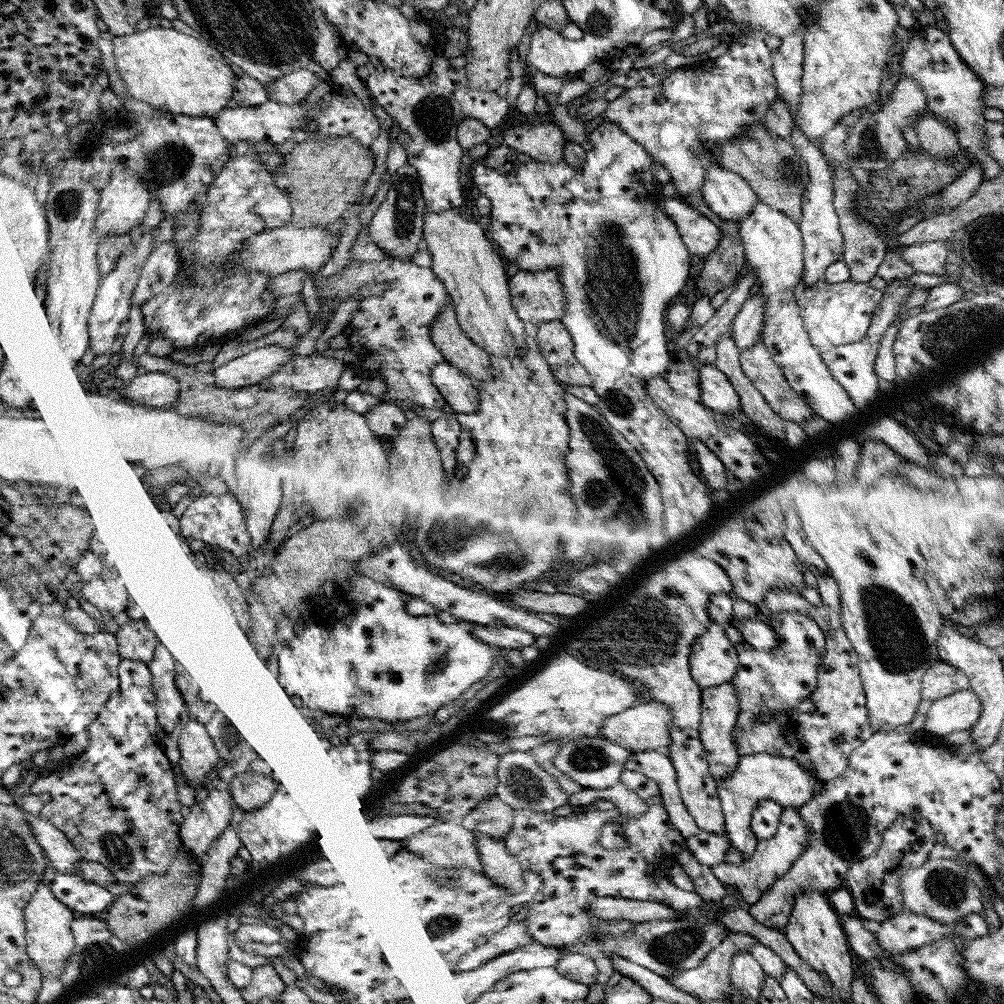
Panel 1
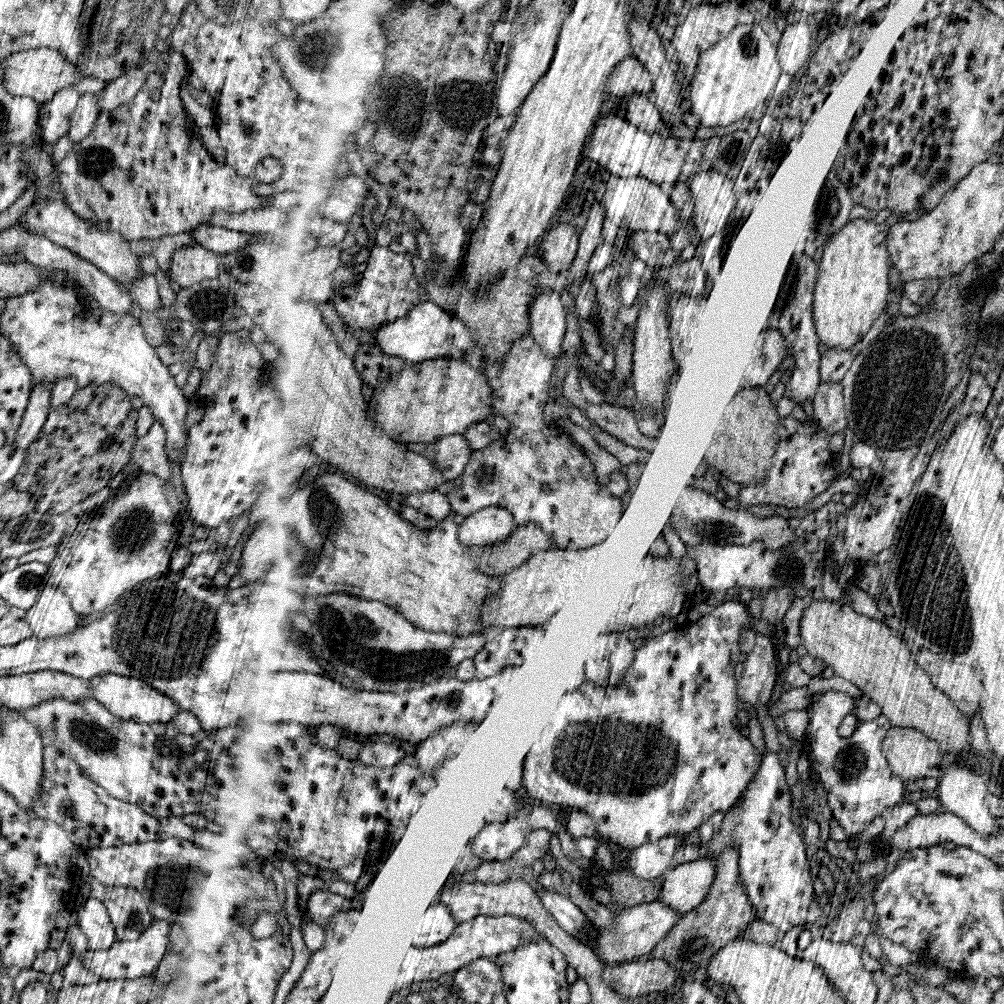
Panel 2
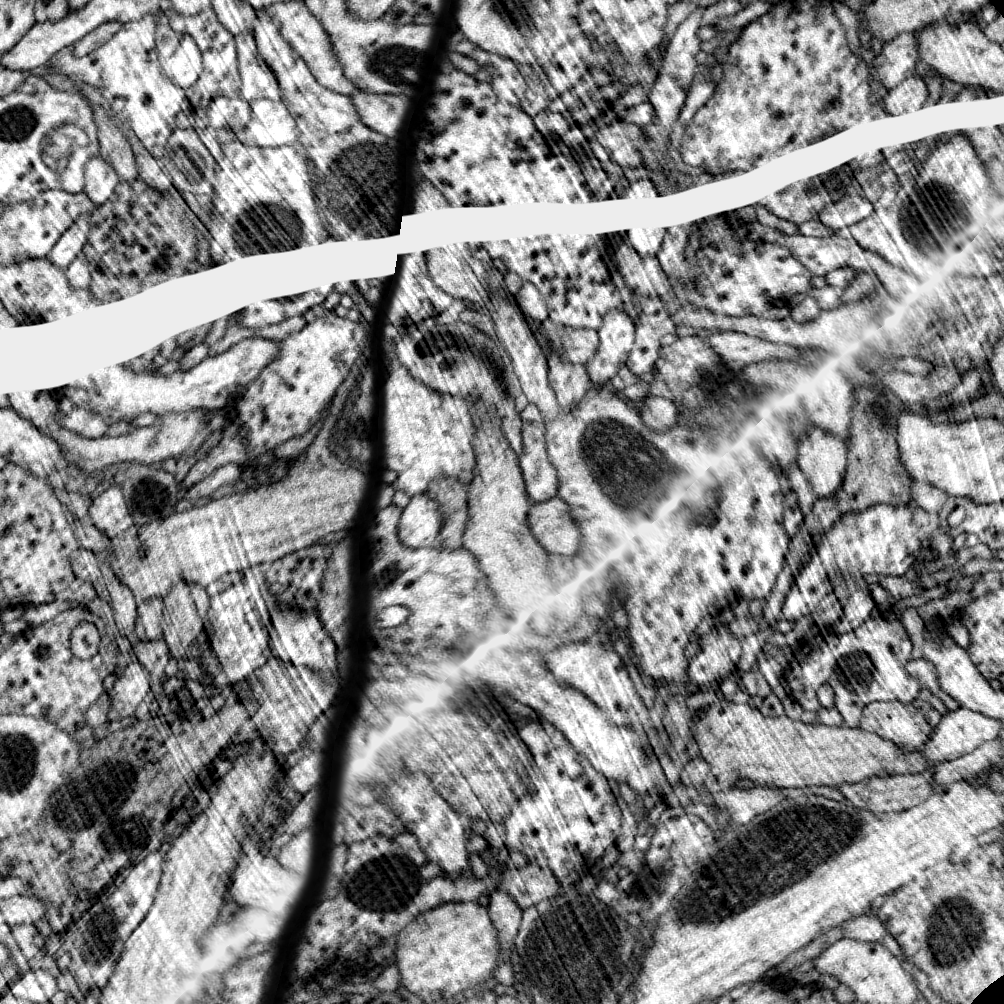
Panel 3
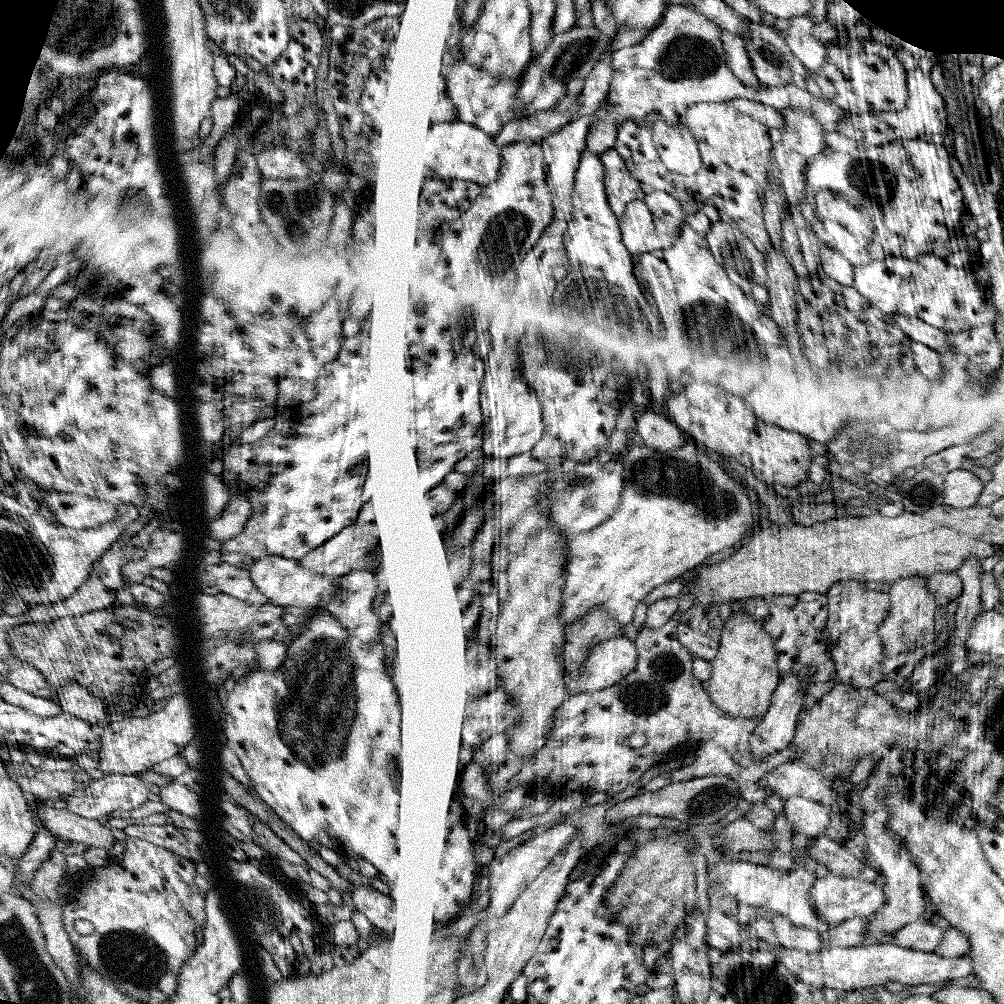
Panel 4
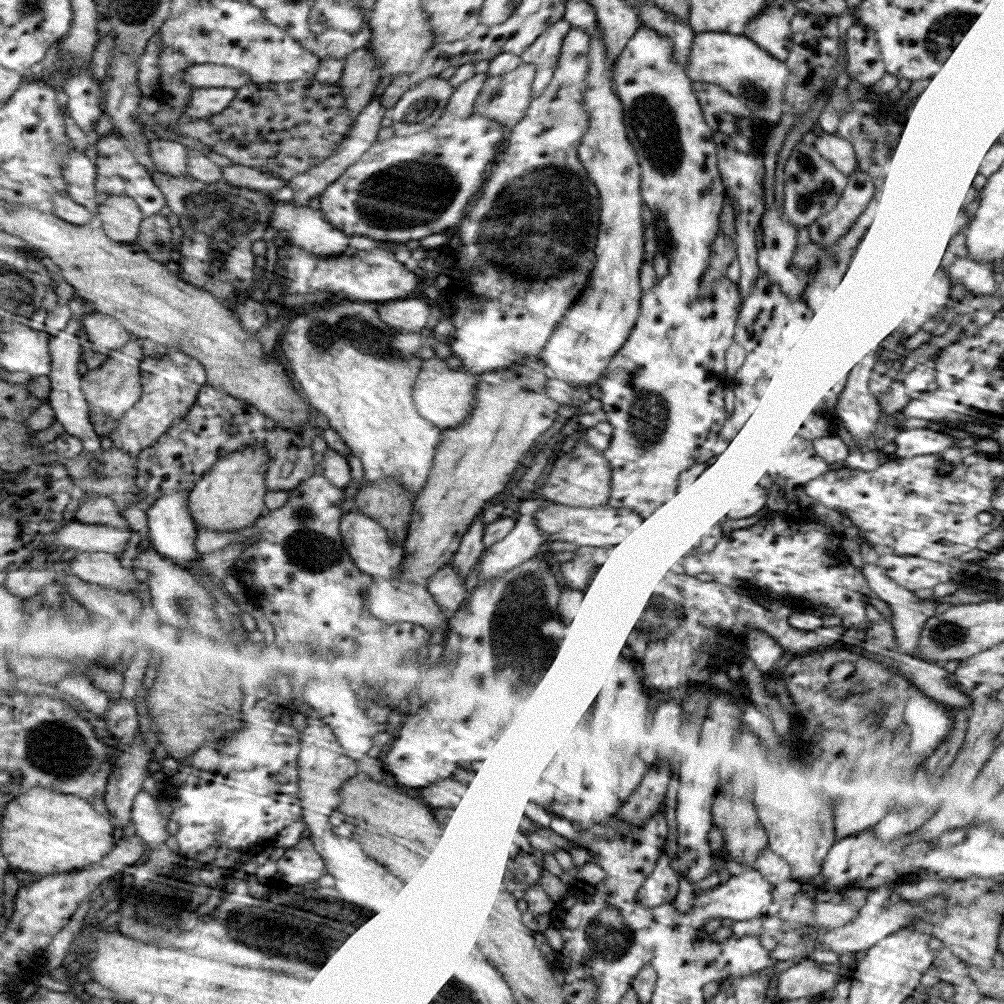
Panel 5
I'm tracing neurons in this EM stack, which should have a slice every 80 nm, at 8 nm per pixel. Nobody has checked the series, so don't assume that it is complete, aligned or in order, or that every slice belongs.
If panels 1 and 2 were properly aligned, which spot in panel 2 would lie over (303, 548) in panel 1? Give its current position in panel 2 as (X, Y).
(338, 375)

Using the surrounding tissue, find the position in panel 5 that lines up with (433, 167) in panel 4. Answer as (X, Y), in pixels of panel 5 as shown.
(741, 84)

